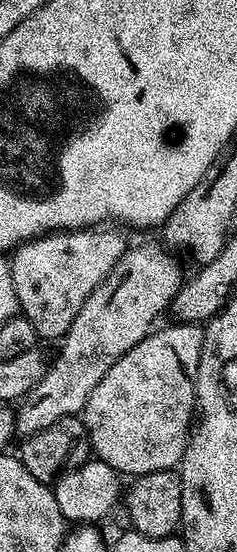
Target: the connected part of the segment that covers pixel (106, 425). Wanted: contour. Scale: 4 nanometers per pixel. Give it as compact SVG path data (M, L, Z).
M197 324L172 325L173 326L165 326L162 330L160 330L160 328L154 329L142 342L132 346L119 361L111 364L107 376L103 376L103 380L92 390L92 394L88 398L88 403L85 405L83 411L83 424L86 428L87 438L90 438L91 444L96 452L94 455L102 462L109 458L106 464L122 476L136 476L138 474L150 474L151 472L159 472L160 470L174 469L185 455L186 445L191 437L191 425L189 426L189 421L193 418L193 406L195 410L195 399L199 394L199 387L195 379L197 377L197 369L199 368L199 360L201 359L201 349L203 348L205 332L204 329Z

